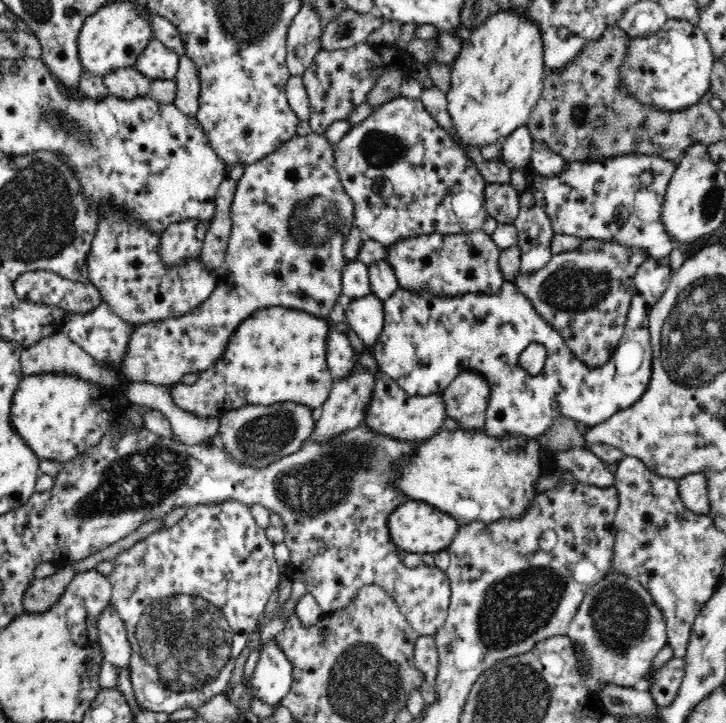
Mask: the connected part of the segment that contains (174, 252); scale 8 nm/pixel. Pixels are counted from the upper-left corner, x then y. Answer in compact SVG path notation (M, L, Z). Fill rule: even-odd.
M195 220L170 224L159 236L160 263L166 269L174 269L201 257L206 231L207 228Z

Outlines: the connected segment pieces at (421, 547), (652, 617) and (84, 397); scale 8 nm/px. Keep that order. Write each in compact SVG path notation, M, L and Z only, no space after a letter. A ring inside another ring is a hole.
M409 498L404 504L400 504L389 519L389 531L396 546L404 553L436 554L436 552L447 550L456 538L458 530L462 525L458 520L434 507L423 500Z
M615 572L606 574L589 588L571 620L567 635L572 644L584 647L590 655L590 668L581 676L594 692L599 687L598 682L641 686L651 662L668 643L663 616L648 591L636 579Z
M67 374L23 376L11 400L10 423L40 460L64 463L83 454L86 450L94 448L110 432L110 428L114 424L118 424L118 418L124 418L126 410L133 403L120 403L120 396L121 400L127 398L125 389L113 389L112 387L102 387L100 384L91 384L80 376Z

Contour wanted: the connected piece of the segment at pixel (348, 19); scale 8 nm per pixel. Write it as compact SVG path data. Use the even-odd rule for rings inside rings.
M344 10L340 18L332 20L321 32L321 50L344 50L352 48L356 44L364 42L370 32L381 27L383 17L373 11L367 14L360 14L354 10Z

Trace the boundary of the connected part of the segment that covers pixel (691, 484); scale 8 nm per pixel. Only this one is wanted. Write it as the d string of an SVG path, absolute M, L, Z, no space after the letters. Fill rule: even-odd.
M688 474L677 479L680 502L692 513L706 515L709 507L707 477L703 474Z

